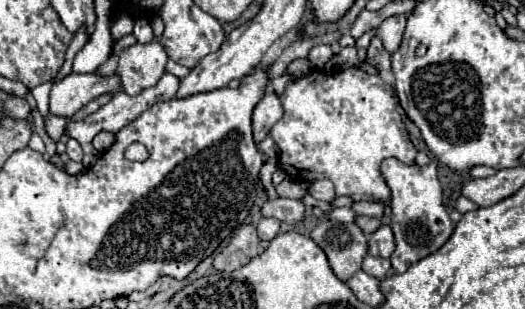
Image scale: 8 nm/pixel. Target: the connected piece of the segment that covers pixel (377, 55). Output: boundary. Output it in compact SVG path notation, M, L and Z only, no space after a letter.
M374 36L372 38L372 42L370 42L370 46L368 46L368 58L366 58L372 66L376 66L380 72L384 70L390 70L390 54L384 50L384 46L382 46L382 42L380 42L380 38L378 36Z

